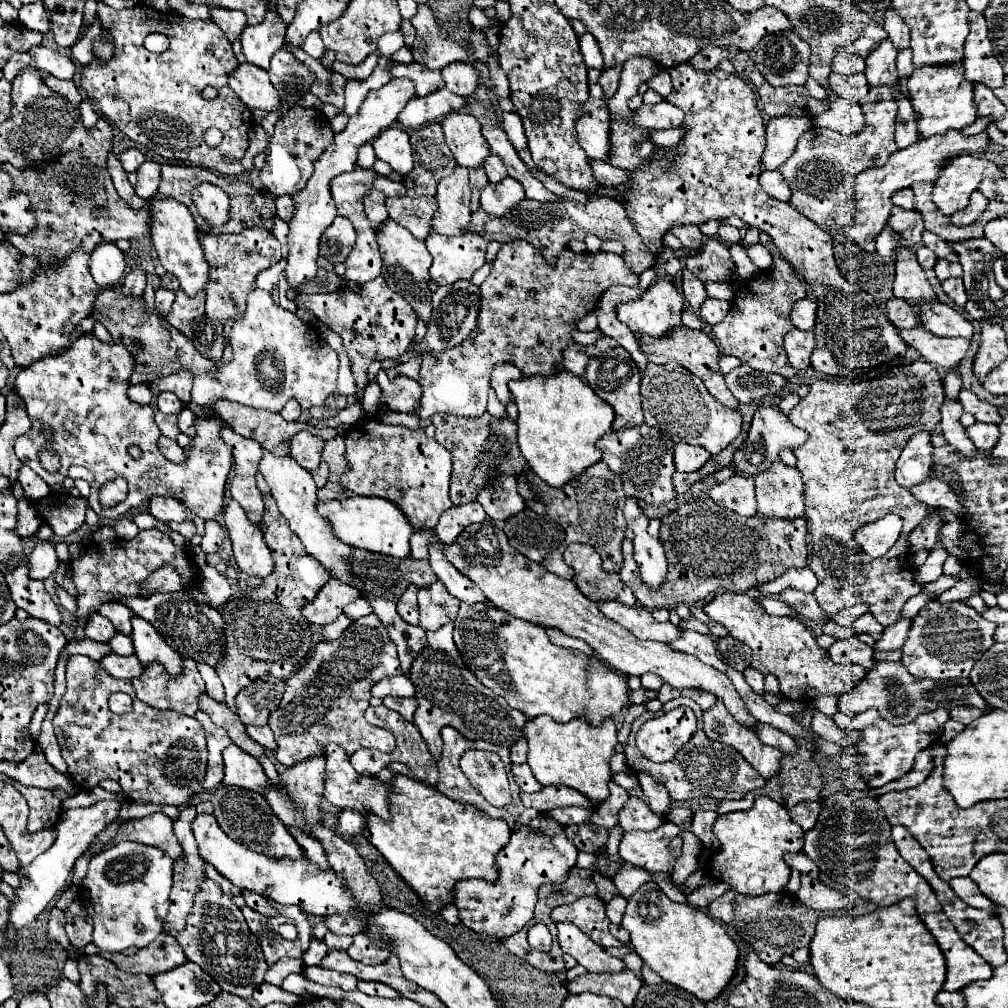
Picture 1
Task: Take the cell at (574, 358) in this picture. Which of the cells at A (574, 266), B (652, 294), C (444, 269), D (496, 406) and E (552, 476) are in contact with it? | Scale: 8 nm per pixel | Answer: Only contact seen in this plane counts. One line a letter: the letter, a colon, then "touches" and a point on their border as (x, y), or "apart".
A: touches (562, 352)
B: apart
C: apart
D: apart
E: touches (572, 372)

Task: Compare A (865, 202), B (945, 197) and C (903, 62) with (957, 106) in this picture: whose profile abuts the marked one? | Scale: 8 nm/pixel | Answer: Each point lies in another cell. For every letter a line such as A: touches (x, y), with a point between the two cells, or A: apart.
A: touches (940, 134)
B: apart
C: touches (910, 74)

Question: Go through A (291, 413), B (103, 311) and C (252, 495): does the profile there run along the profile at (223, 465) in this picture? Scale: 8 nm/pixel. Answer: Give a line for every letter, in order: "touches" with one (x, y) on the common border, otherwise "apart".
A: apart
B: touches (130, 356)
C: touches (226, 444)

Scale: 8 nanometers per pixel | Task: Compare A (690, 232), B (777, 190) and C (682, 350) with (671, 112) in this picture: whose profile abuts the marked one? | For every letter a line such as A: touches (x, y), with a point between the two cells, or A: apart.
A: apart
B: apart
C: apart

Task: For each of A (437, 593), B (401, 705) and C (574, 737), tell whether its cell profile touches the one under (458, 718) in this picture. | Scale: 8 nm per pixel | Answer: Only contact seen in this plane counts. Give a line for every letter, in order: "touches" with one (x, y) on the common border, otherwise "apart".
A: touches (440, 627)
B: touches (416, 707)
C: touches (524, 727)

